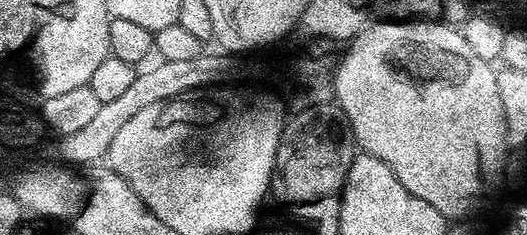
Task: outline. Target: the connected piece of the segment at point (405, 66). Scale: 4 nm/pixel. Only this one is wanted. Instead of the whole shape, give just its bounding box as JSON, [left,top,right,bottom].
[333,19,511,219]

